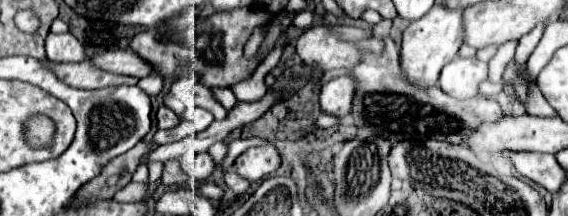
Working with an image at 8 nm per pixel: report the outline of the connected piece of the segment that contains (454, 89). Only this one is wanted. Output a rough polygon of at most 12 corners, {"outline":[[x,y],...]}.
{"outline":[[477,58],[451,60],[439,86],[453,98],[473,98],[487,78]]}

